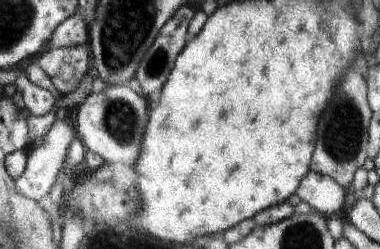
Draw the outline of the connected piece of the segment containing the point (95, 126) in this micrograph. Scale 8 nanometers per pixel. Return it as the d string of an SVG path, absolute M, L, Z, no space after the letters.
M127 84L105 87L99 93L92 93L73 110L76 135L86 150L101 156L108 164L121 162L133 168L139 159L149 114L149 98L138 95Z

